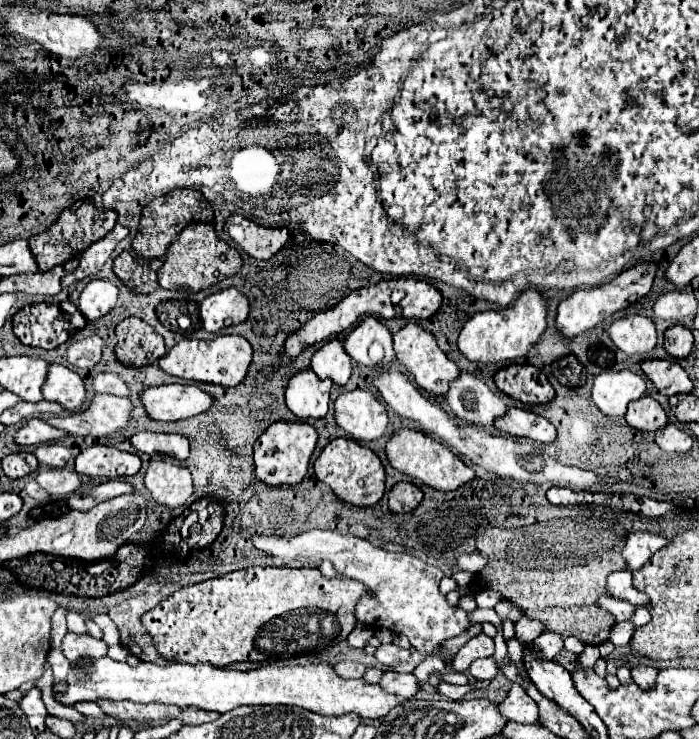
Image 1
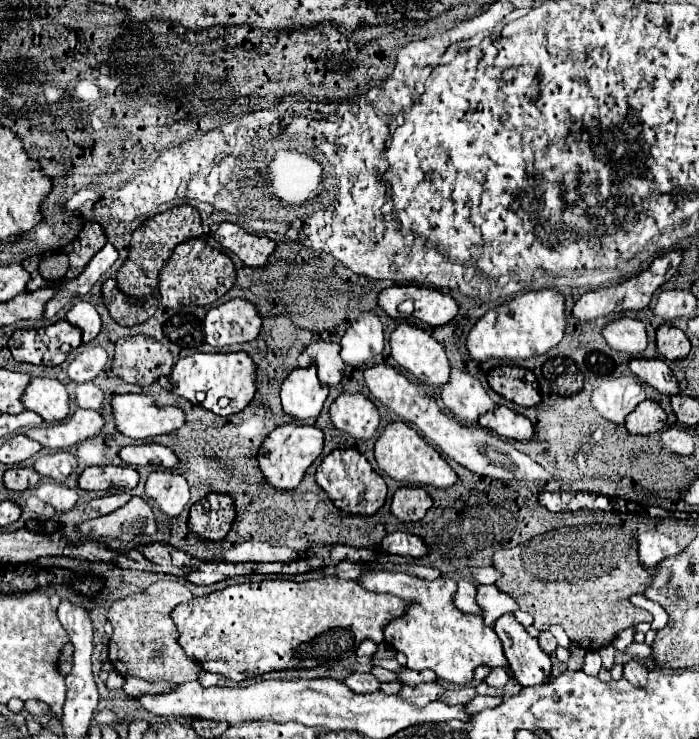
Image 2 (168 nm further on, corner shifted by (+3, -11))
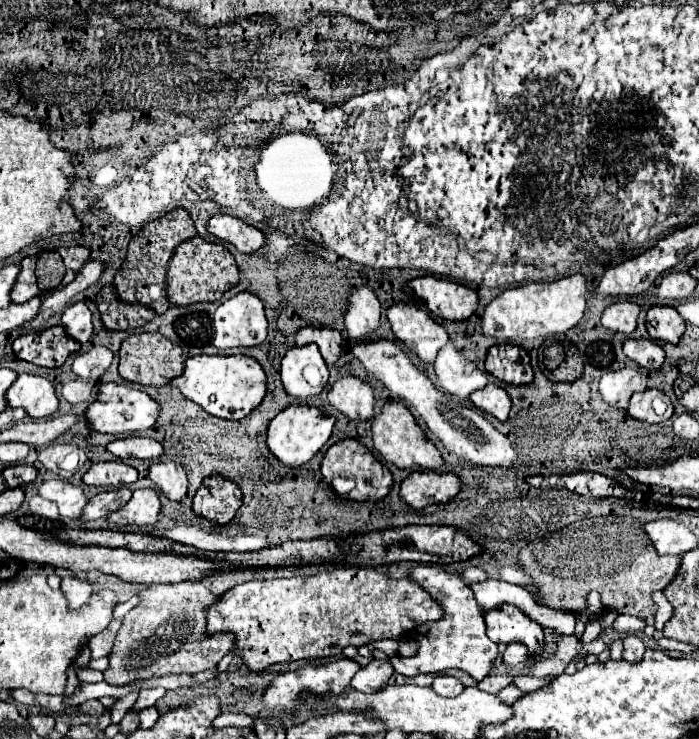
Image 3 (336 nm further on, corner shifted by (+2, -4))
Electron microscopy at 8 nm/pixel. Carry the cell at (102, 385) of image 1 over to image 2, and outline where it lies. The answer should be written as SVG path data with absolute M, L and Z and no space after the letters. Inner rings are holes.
M93 382L77 384L77 388L75 388L75 402L77 402L79 408L99 410L103 406L103 400L105 400L105 394Z

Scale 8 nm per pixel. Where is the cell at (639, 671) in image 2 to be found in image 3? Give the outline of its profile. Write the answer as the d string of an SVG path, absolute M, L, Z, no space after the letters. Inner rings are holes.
M628 635L624 639L624 655L622 655L622 659L628 661L628 663L638 663L638 661L642 661L644 651L646 651L646 647L644 647L642 639L638 635Z

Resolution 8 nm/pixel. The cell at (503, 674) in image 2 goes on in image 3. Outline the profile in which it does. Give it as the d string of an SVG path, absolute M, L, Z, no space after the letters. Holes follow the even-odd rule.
M508 645L504 651L504 665L508 667L516 667L520 663L526 661L526 647L524 645Z

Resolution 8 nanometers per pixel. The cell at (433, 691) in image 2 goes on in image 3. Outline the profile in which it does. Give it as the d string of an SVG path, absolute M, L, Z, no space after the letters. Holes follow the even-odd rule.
M436 675L434 681L432 681L432 689L442 695L442 697L456 697L462 693L464 685L454 679L454 677L448 677L448 675Z

